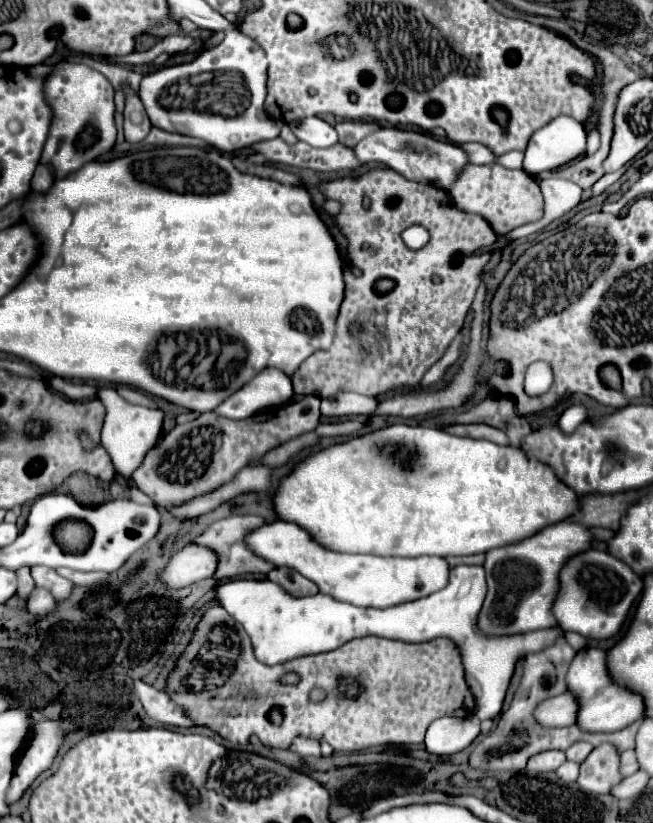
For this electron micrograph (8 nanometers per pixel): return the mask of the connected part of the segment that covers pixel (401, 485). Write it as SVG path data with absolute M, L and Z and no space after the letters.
M392 424L386 428L380 428L376 432L366 432L362 436L350 438L340 444L332 444L328 448L322 448L304 460L300 460L288 476L284 476L278 484L278 488L272 494L272 510L278 520L284 522L294 522L300 528L304 528L312 540L316 540L320 546L334 550L334 552L356 552L356 554L376 554L376 556L468 556L468 554L480 554L488 552L490 548L504 546L510 542L518 542L544 526L558 524L562 522L574 504L578 504L578 496L566 488L556 474L544 466L542 462L532 462L524 456L520 448L512 446L498 446L488 440L474 440L474 438L462 438L462 436L452 436L446 434L444 430L438 428L424 428L424 426L408 426L408 424Z

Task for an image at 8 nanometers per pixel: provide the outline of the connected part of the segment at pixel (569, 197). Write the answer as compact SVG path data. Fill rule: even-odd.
M562 178L540 180L540 190L544 196L544 216L538 222L540 224L538 230L542 230L552 220L570 212L580 202L580 194L582 194L582 188L578 188L570 180L562 180Z

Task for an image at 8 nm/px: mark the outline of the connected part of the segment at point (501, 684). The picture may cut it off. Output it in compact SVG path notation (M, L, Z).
M456 566L450 570L446 588L414 602L398 604L392 608L356 608L346 602L332 600L330 596L306 596L294 598L278 584L270 580L230 580L218 584L216 598L220 606L238 620L248 632L258 662L276 666L288 660L336 650L352 638L366 634L402 640L402 642L426 642L432 638L450 638L461 650L466 670L466 682L474 694L474 714L480 720L494 718L502 710L502 702L508 690L508 682L514 672L514 664L520 656L538 652L551 646L561 634L559 627L536 630L514 636L488 638L476 632L476 616L486 596L486 580L482 566Z

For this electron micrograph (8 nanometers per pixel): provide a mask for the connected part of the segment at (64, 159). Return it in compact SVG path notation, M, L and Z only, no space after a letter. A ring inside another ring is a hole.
M64 60L46 76L44 98L52 110L52 122L40 162L52 168L54 178L62 178L82 168L82 164L96 160L114 146L114 88L104 74L86 64Z

